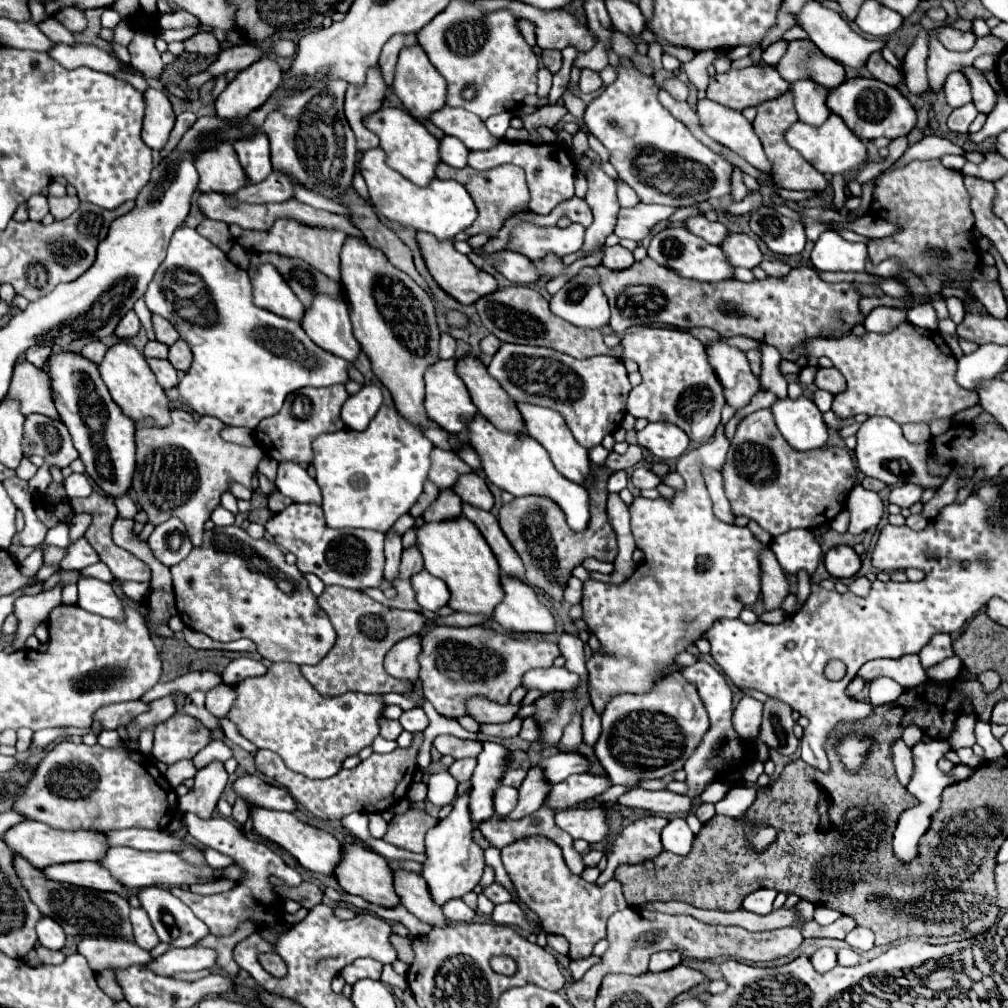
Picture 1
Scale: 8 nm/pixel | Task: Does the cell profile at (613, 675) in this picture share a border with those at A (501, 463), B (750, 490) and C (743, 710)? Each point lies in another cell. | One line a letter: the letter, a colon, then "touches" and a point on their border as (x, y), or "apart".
A: apart
B: touches (726, 455)
C: apart

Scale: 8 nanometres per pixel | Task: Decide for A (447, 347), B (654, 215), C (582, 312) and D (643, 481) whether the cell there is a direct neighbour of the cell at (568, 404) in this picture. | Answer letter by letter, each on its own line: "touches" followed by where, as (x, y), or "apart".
A: apart
B: apart
C: apart
D: apart

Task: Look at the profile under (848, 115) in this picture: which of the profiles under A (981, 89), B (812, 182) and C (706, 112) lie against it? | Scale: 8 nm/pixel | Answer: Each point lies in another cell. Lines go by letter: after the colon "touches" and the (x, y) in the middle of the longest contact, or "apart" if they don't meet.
A: apart
B: apart
C: apart

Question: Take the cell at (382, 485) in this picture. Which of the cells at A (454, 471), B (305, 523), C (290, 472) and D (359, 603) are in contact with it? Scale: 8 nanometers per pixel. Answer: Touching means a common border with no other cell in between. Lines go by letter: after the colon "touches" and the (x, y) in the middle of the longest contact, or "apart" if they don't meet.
A: touches (430, 463)
B: touches (346, 527)
C: touches (319, 489)
D: apart

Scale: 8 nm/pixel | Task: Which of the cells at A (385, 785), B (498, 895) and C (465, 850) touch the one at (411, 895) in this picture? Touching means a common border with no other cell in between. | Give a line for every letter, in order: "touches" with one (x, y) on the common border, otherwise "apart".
A: apart
B: apart
C: touches (428, 891)

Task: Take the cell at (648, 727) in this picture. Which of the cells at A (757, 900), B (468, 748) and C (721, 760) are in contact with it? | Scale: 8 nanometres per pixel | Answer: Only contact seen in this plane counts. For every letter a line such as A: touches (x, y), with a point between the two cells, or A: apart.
A: apart
B: apart
C: touches (705, 710)

